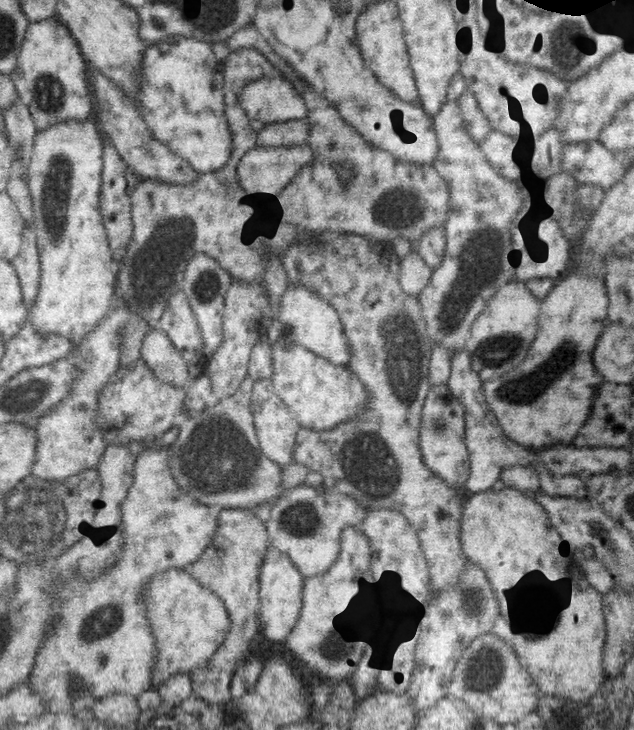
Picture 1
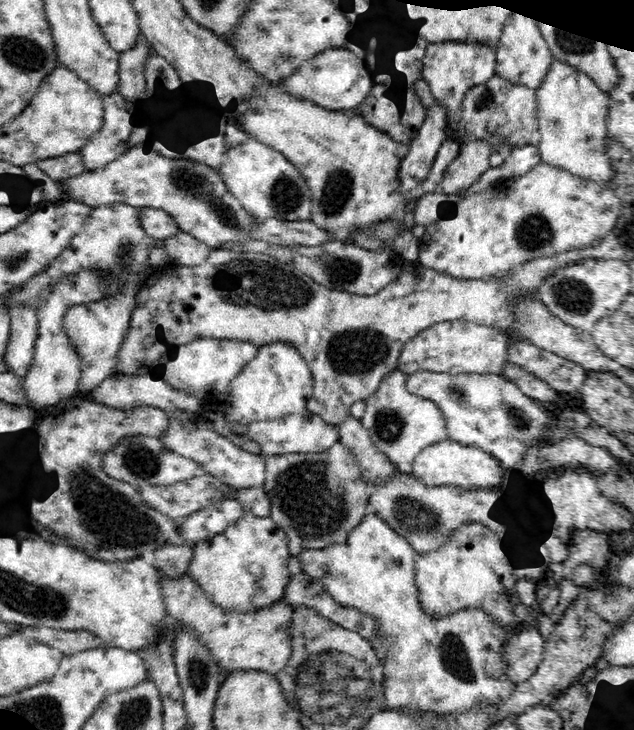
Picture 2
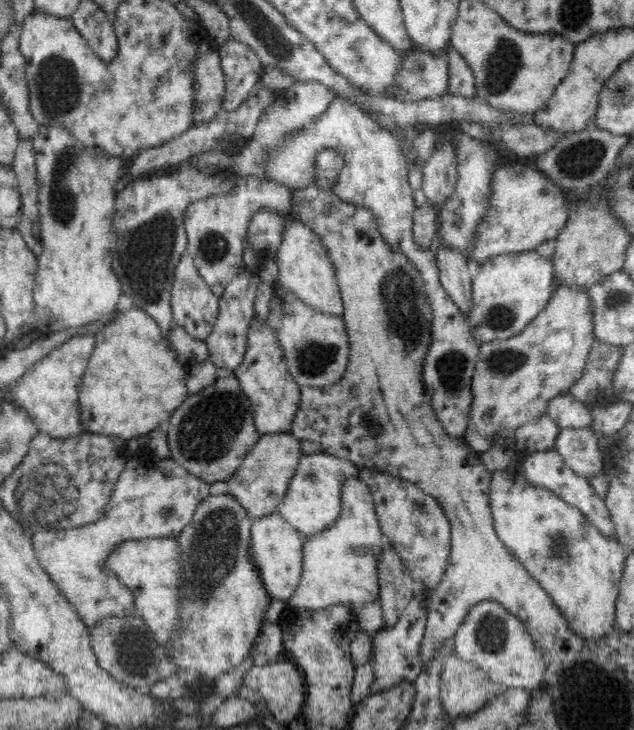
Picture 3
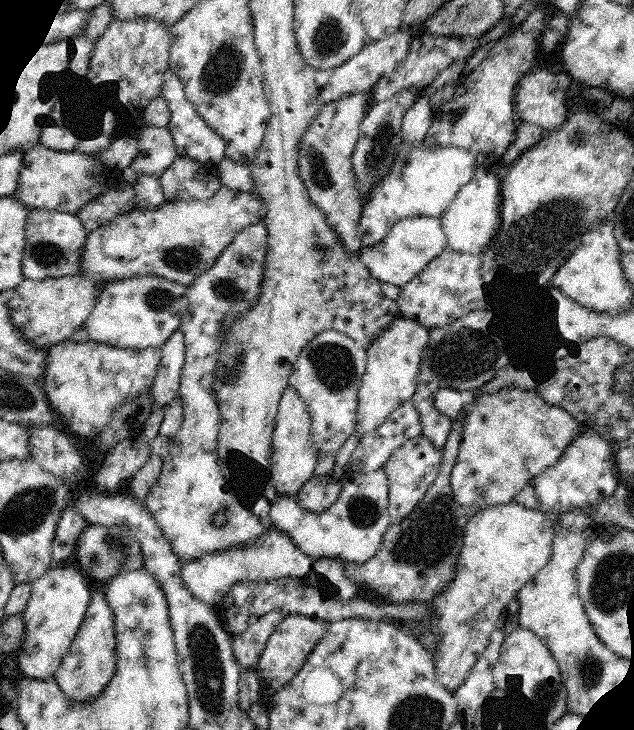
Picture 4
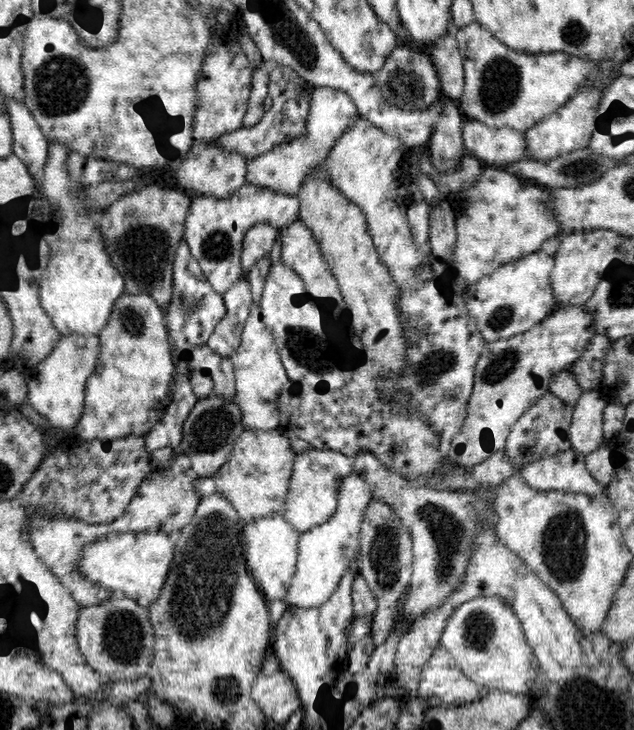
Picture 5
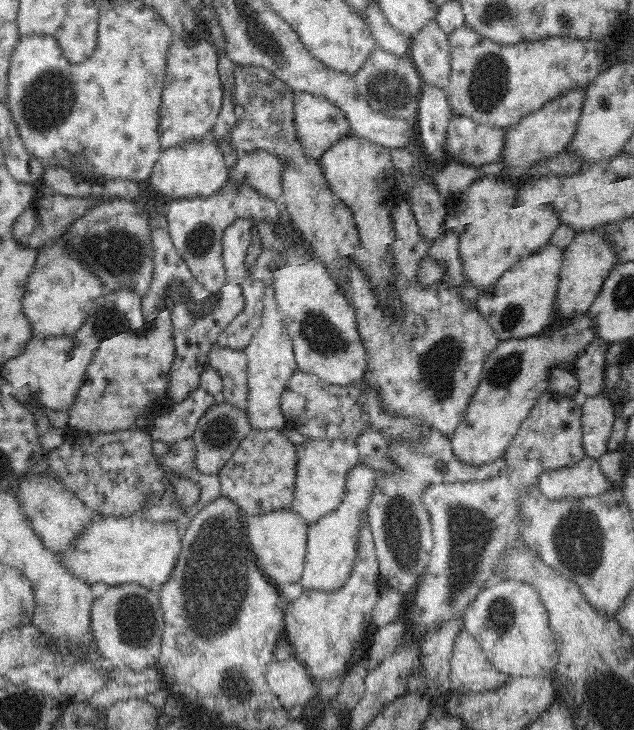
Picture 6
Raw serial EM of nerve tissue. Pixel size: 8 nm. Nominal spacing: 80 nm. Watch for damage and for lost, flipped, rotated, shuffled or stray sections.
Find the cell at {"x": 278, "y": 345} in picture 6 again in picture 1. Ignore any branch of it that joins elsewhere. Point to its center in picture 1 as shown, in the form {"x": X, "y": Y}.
{"x": 277, "y": 428}

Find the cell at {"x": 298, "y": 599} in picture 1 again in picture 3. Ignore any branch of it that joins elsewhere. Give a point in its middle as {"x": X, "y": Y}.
{"x": 277, "y": 549}

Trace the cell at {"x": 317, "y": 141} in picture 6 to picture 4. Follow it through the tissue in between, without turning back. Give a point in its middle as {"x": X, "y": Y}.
{"x": 209, "y": 578}

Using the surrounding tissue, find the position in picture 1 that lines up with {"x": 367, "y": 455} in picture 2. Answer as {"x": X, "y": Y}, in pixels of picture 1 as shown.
{"x": 266, "y": 500}

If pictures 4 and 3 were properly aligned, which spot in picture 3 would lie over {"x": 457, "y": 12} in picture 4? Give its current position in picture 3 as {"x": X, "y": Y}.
{"x": 392, "y": 719}

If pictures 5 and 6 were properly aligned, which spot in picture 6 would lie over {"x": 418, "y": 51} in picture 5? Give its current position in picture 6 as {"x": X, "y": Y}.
{"x": 404, "y": 54}

